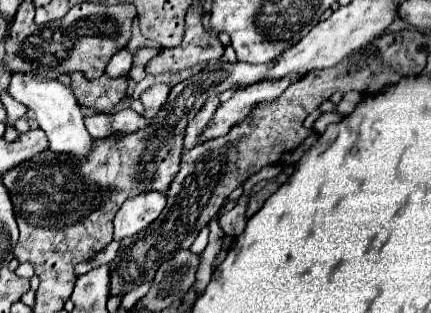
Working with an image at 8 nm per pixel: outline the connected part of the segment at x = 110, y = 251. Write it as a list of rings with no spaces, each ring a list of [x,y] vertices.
[[[112,240],[112,242],[110,242],[104,250],[100,250],[94,258],[90,258],[90,260],[78,264],[78,266],[76,266],[76,274],[82,276],[82,274],[86,274],[86,272],[98,268],[100,264],[108,264],[108,262],[112,262],[114,256],[116,256],[116,252],[118,252],[118,248],[120,248],[120,242],[118,242],[118,240]]]

